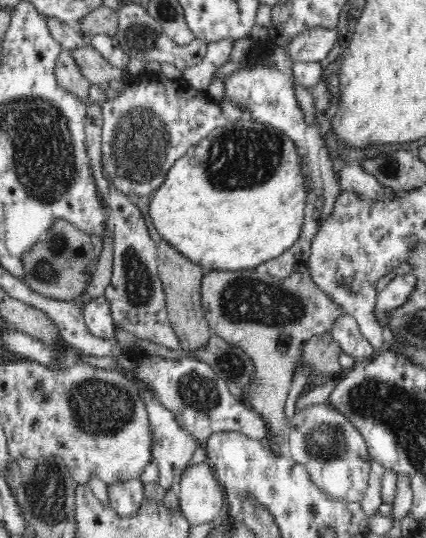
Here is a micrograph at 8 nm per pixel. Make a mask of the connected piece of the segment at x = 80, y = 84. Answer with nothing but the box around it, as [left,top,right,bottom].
[54,50,92,100]

